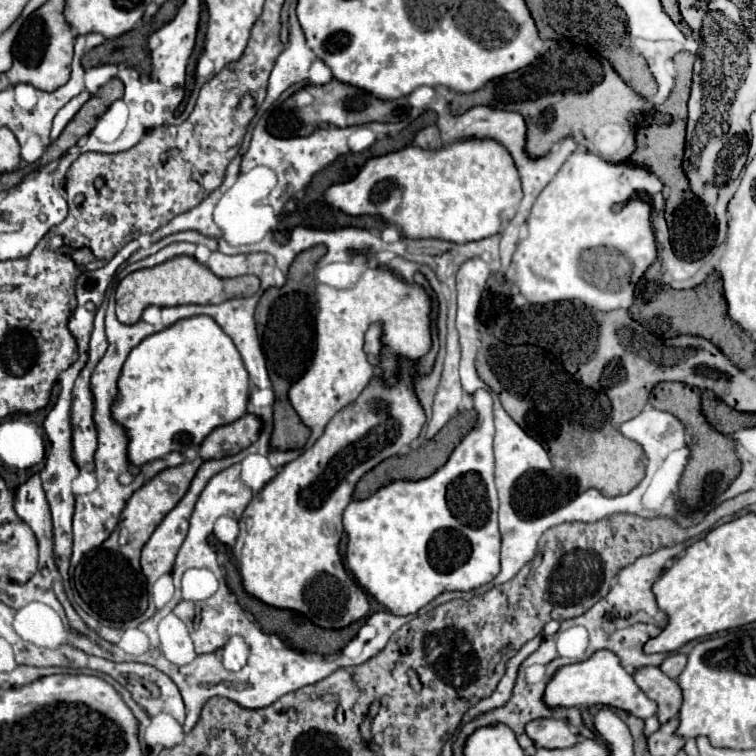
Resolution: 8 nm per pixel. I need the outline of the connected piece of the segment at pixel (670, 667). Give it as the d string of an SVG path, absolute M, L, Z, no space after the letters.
M672 654L672 656L668 656L664 662L662 662L662 666L660 666L660 670L666 674L666 676L670 676L670 678L678 678L680 676L680 672L686 668L686 662L688 662L688 656L686 654Z

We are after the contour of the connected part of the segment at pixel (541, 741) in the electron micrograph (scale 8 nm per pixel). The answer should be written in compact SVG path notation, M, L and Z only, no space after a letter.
M536 718L526 724L526 734L534 740L538 748L572 746L578 740L578 736L570 730L568 722L558 718Z

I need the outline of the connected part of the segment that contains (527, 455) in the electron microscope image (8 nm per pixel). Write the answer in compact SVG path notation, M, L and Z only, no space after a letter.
M494 414L495 484L500 474L500 492L512 490L514 482L528 470L548 470L552 464L538 440L528 436L508 414Z

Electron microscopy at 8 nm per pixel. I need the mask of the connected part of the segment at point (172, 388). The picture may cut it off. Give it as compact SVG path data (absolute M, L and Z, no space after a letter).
M194 316L178 320L162 332L144 338L126 358L118 378L118 396L112 404L112 420L126 430L128 460L144 466L170 452L184 454L218 426L236 422L246 414L248 404L248 372L232 338L210 316Z

